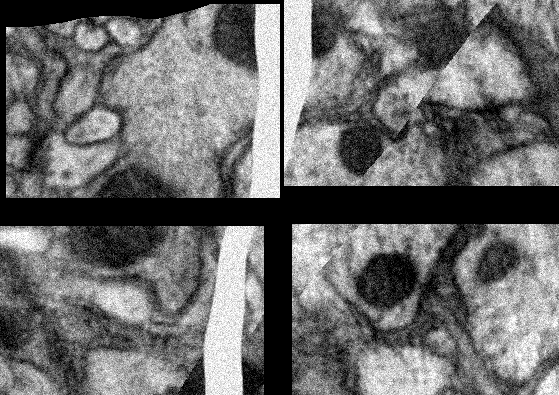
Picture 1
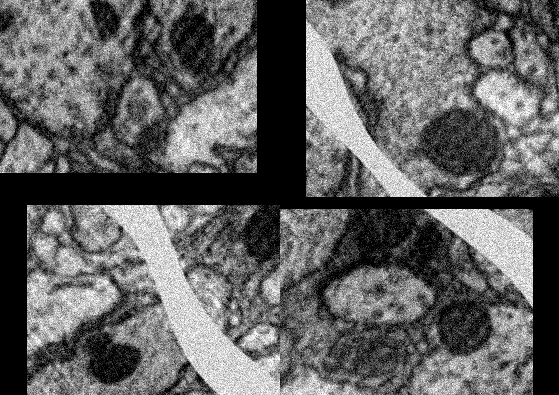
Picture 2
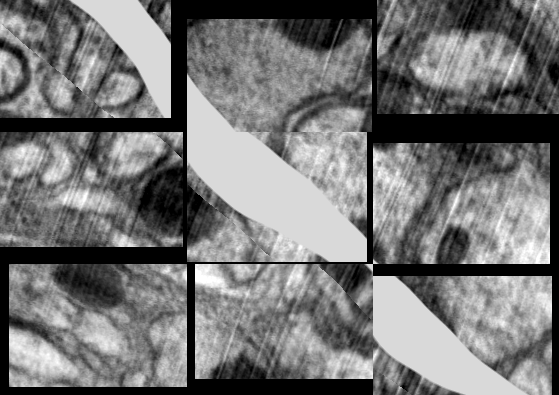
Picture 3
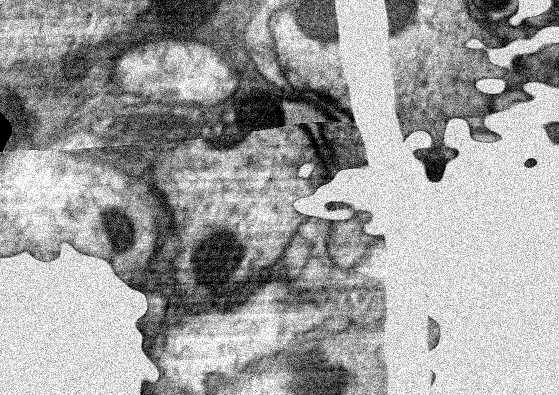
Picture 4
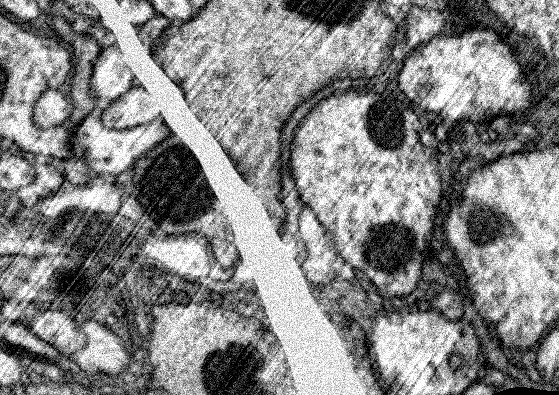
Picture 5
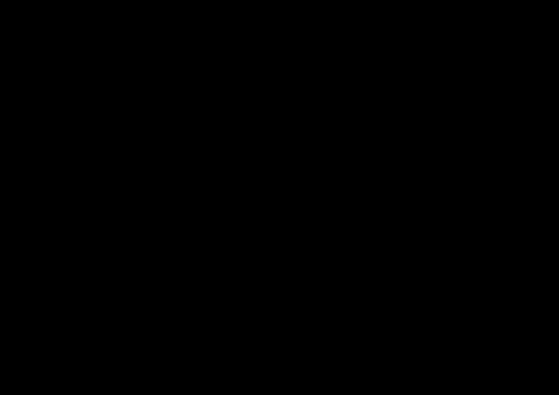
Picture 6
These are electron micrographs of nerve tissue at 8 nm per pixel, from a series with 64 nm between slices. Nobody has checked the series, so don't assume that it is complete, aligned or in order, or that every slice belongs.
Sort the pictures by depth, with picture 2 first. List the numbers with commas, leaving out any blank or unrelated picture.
2, 4, 3, 1, 5

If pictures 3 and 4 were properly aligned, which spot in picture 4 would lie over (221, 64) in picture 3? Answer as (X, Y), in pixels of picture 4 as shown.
(461, 70)

